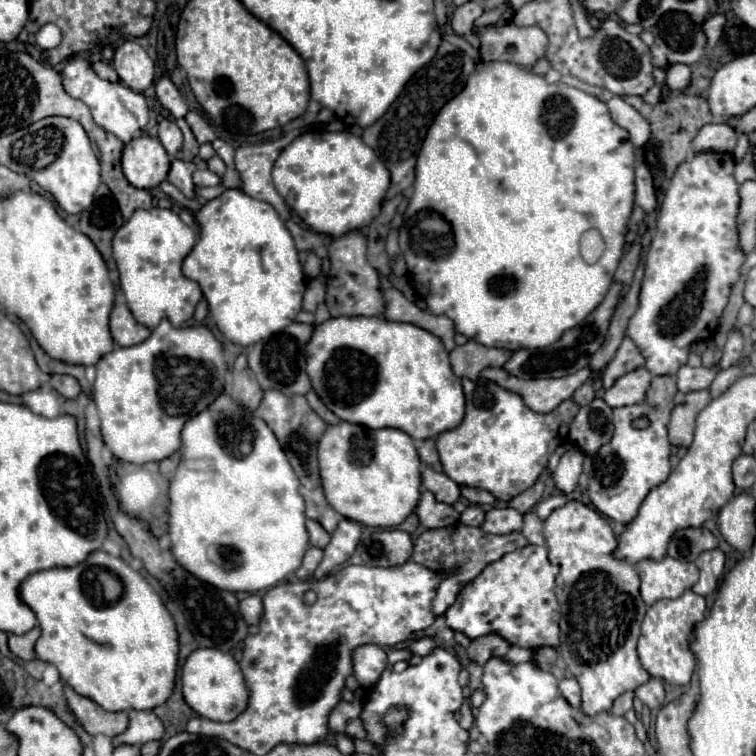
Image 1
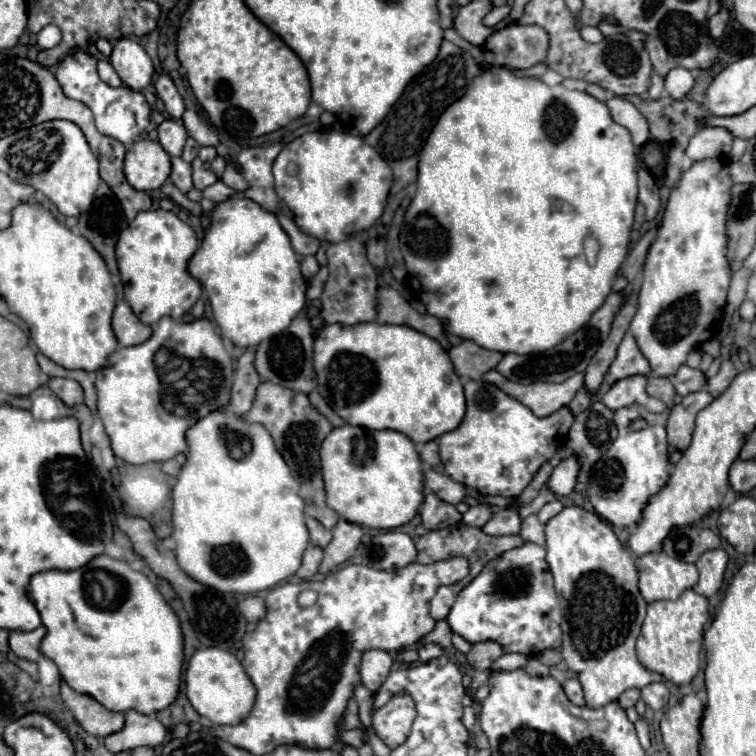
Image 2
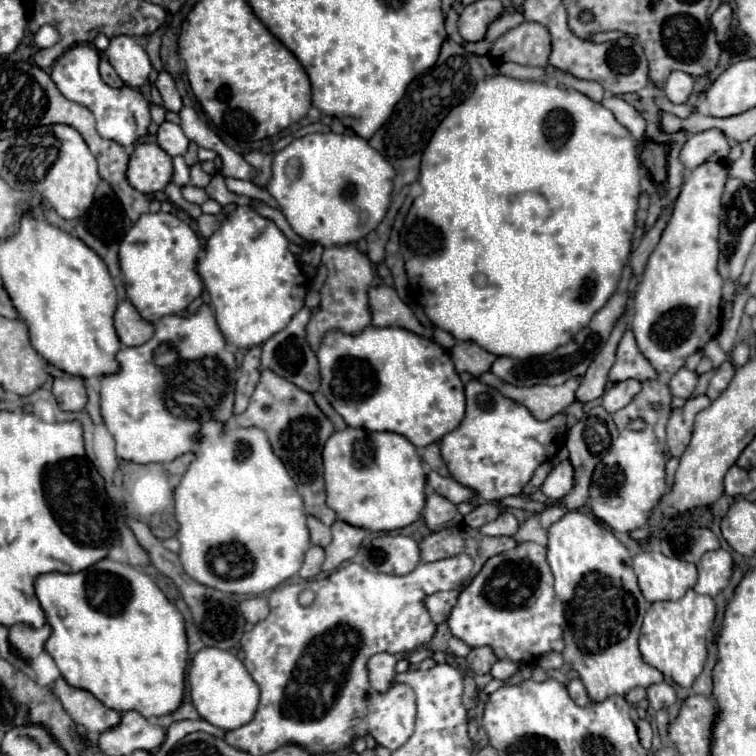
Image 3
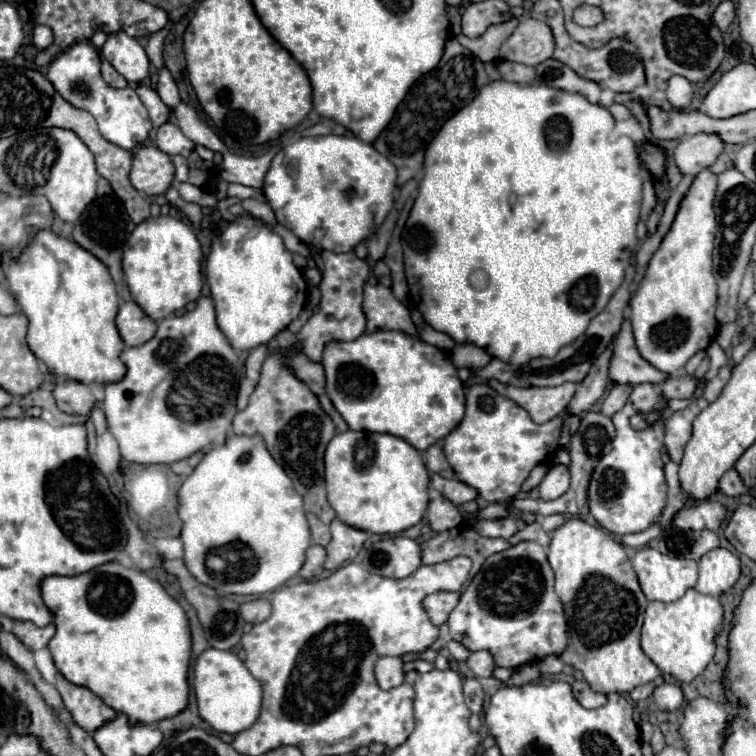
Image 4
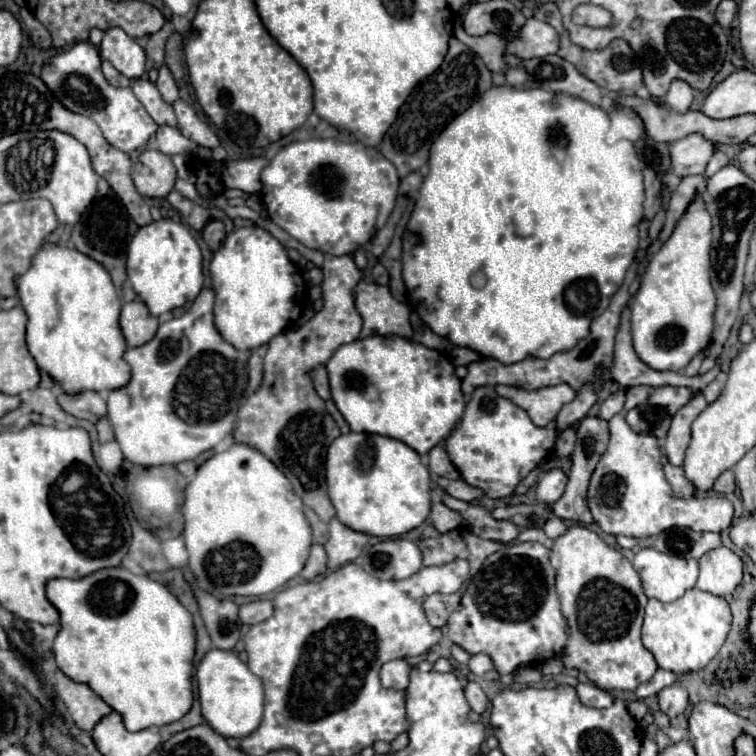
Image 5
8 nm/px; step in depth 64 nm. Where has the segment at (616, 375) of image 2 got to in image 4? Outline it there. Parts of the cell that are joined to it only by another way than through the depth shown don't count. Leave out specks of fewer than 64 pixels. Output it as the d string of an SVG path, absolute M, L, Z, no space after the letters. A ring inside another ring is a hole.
M630 320L622 322L622 330L614 340L614 352L610 360L610 380L616 384L660 384L668 374L652 368L636 350Z

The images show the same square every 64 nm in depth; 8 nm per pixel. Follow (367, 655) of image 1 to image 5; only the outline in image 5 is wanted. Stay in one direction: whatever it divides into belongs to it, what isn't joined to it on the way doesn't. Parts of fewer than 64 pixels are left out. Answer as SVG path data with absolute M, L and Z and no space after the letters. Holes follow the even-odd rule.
M392 660L388 664L382 666L382 672L380 672L380 678L382 678L382 684L386 688L394 688L394 690L406 690L408 688L408 682L410 682L410 664L406 660Z

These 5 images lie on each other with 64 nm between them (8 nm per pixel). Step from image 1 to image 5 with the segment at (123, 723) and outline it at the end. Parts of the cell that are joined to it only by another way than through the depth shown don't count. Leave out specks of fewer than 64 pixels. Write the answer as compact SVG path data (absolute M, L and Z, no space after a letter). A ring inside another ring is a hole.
M56 670L54 680L56 680L54 688L58 698L64 702L68 716L74 720L74 724L80 730L90 732L100 722L100 716L112 712L112 708L98 694L94 694L94 690L90 690L86 684L78 684L70 680L60 670Z

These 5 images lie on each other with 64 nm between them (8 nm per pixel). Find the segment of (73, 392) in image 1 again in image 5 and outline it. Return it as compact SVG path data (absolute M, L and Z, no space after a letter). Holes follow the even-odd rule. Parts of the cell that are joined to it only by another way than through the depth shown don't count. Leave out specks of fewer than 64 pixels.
M60 392L58 402L68 414L72 414L76 418L84 418L92 424L96 424L100 418L106 416L106 402L102 400L102 396L98 392L82 392L76 396Z

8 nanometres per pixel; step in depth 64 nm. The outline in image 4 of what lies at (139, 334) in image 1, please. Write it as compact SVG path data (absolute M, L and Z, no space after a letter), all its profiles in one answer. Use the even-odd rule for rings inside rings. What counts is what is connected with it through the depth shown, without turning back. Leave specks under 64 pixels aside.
M124 302L116 316L116 326L126 346L140 346L156 334L156 322L144 314L144 310L134 302Z

